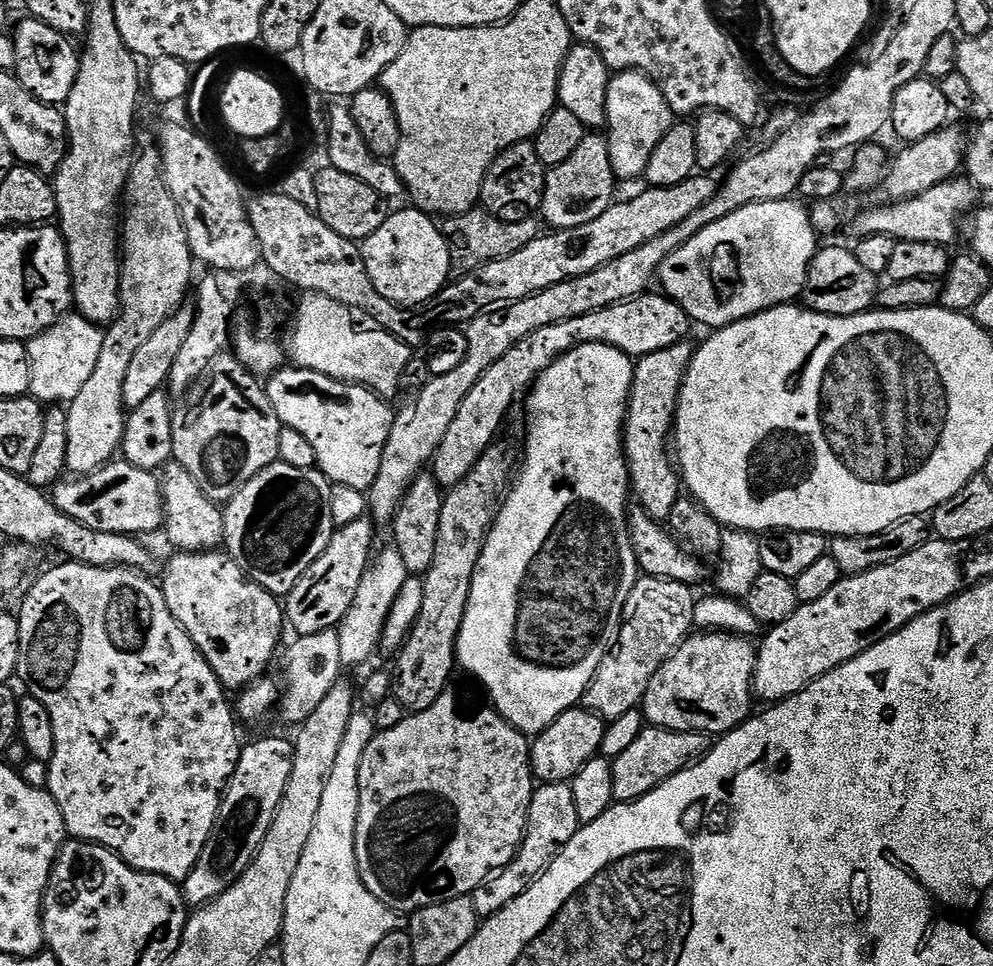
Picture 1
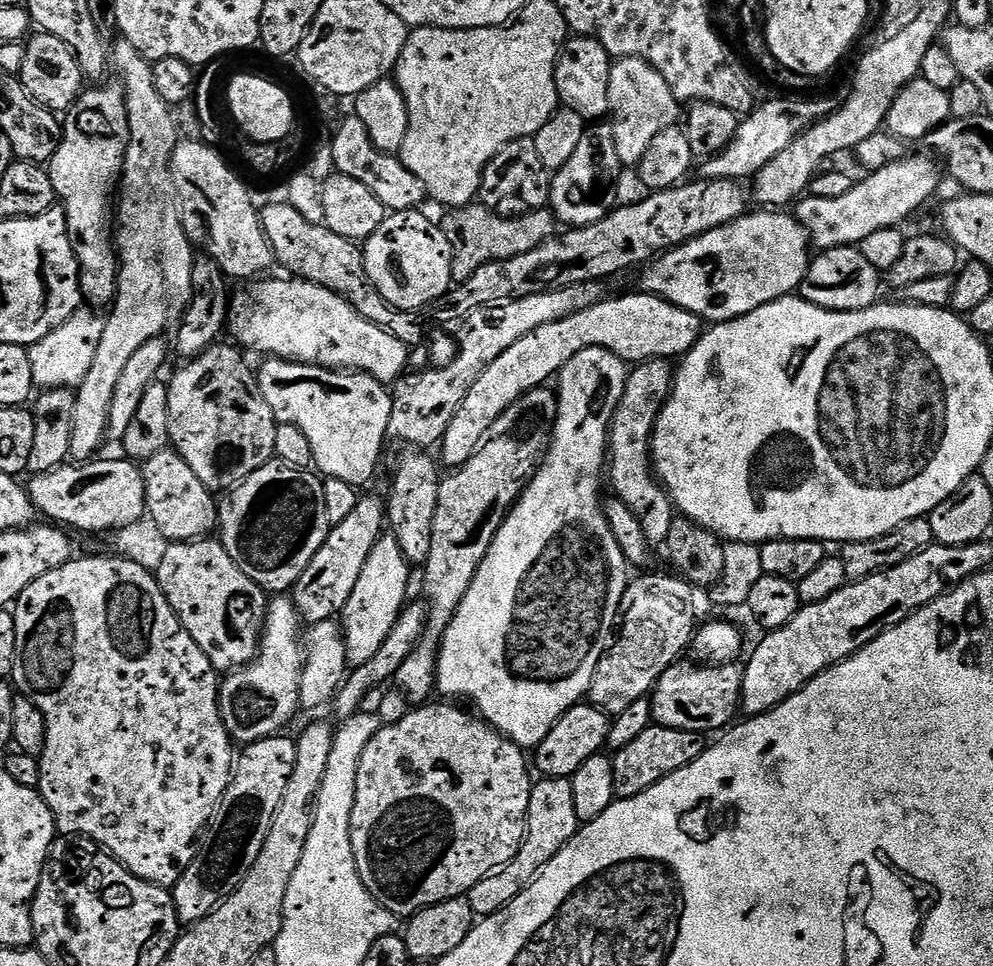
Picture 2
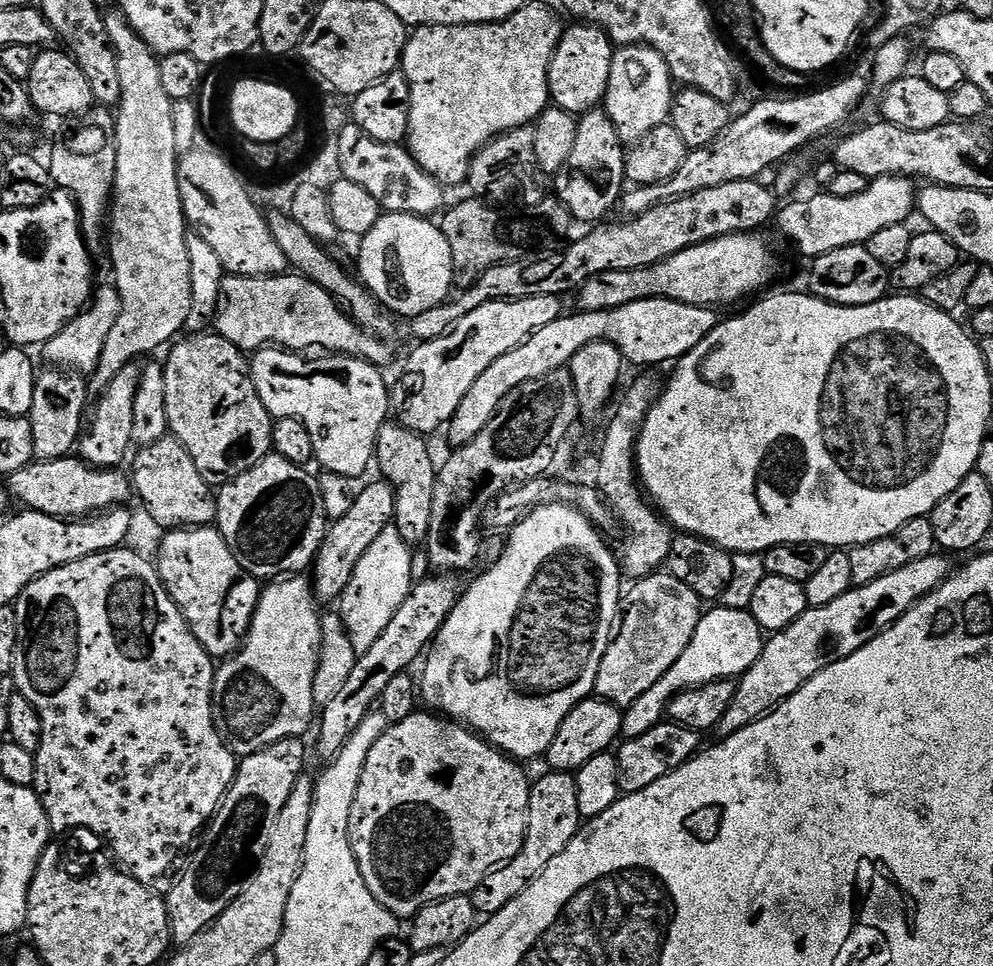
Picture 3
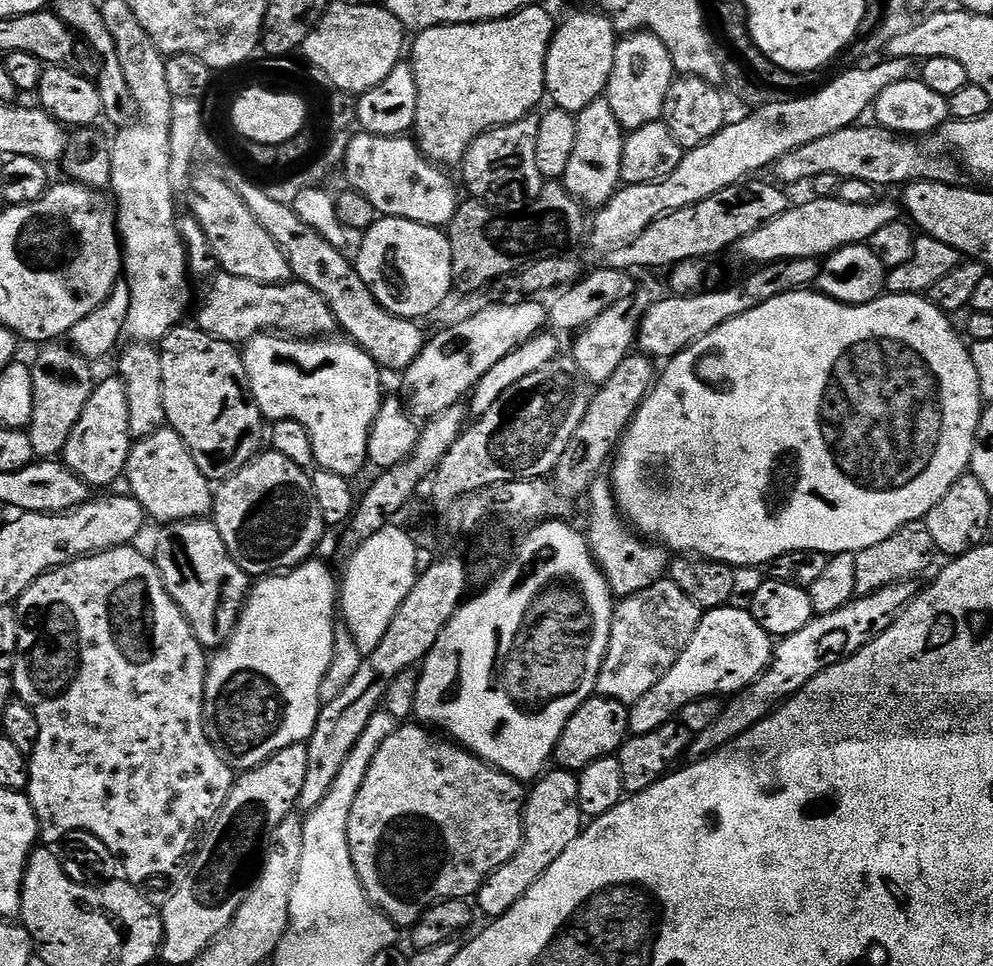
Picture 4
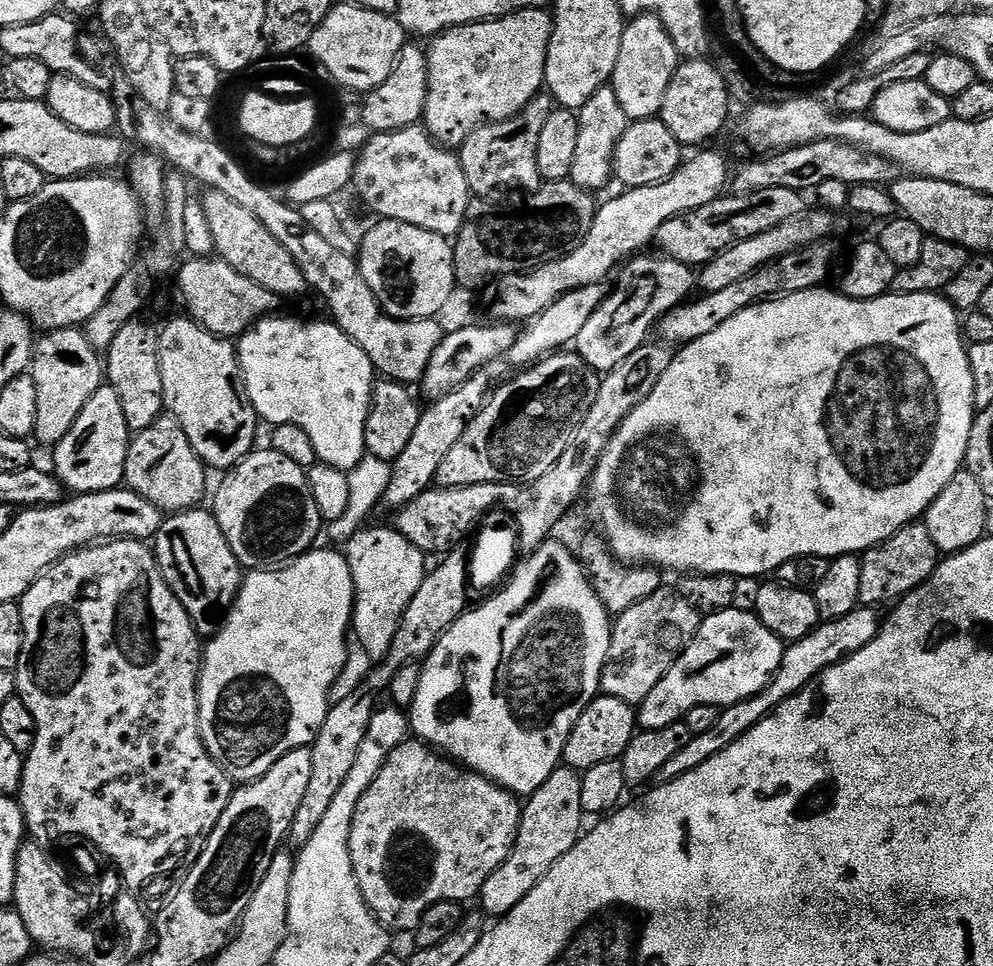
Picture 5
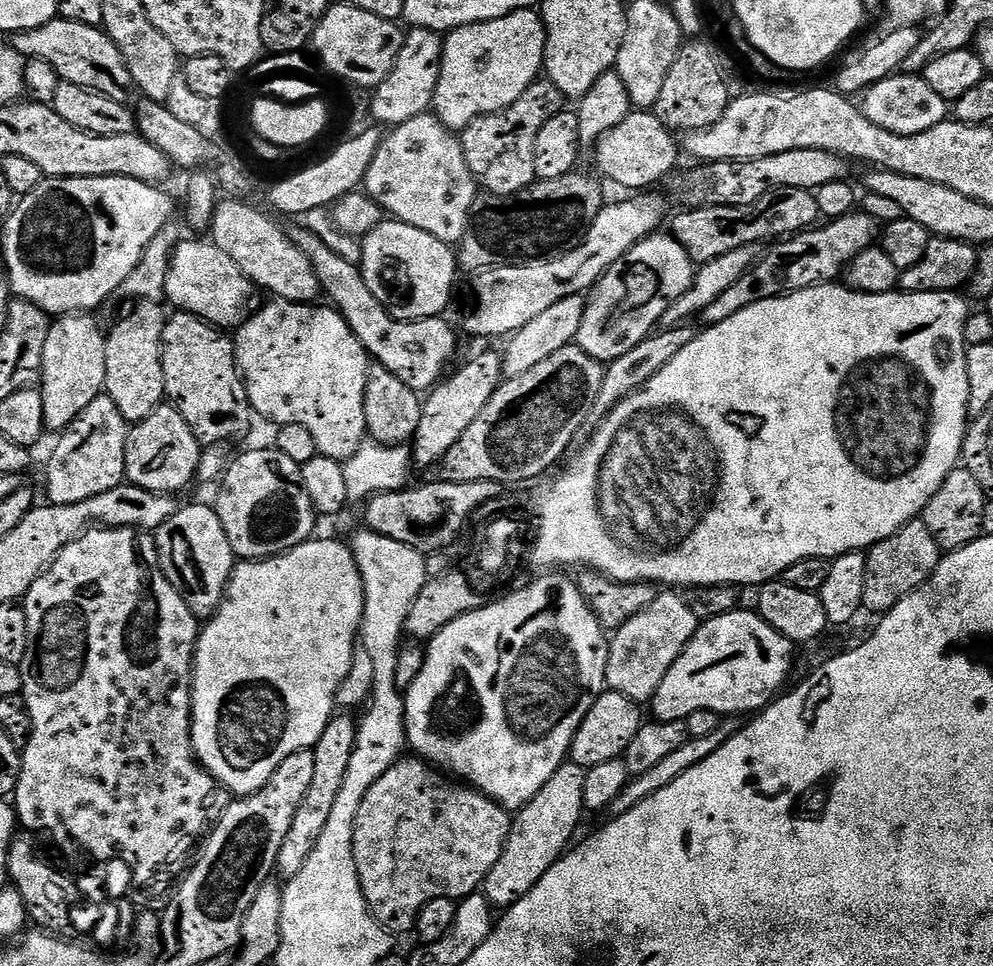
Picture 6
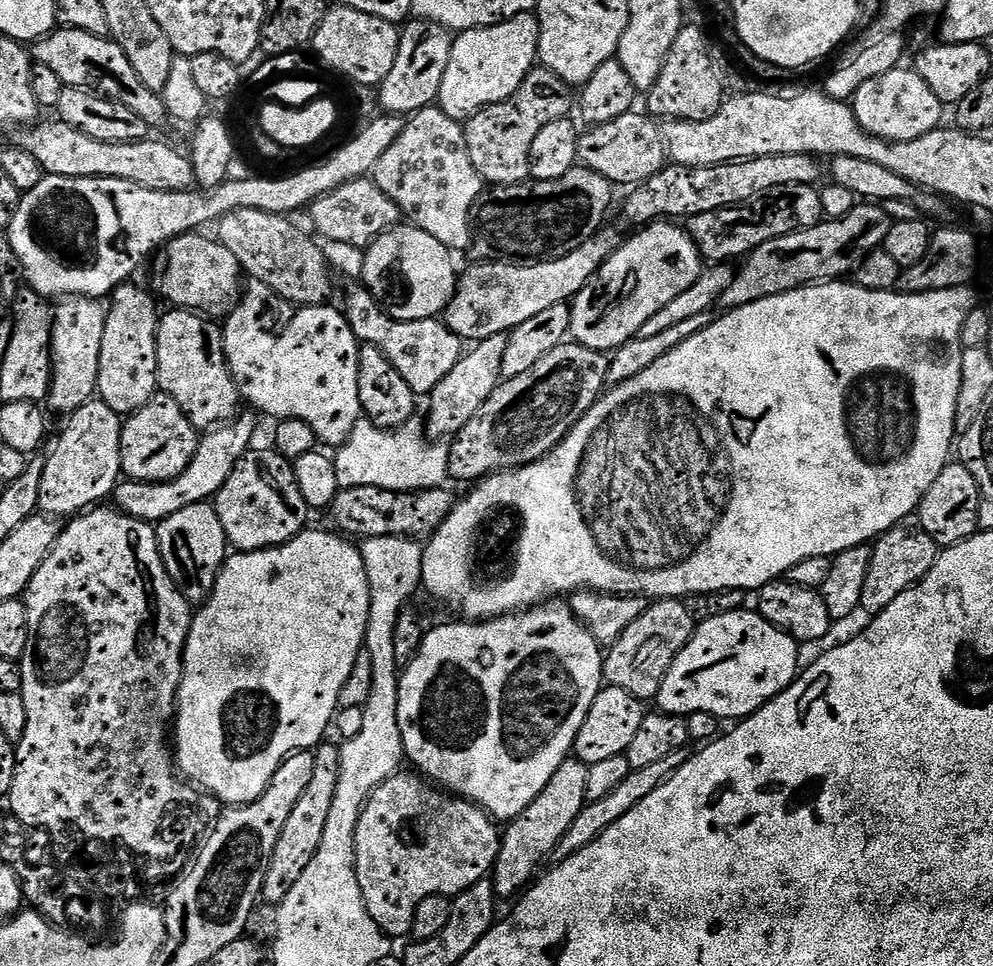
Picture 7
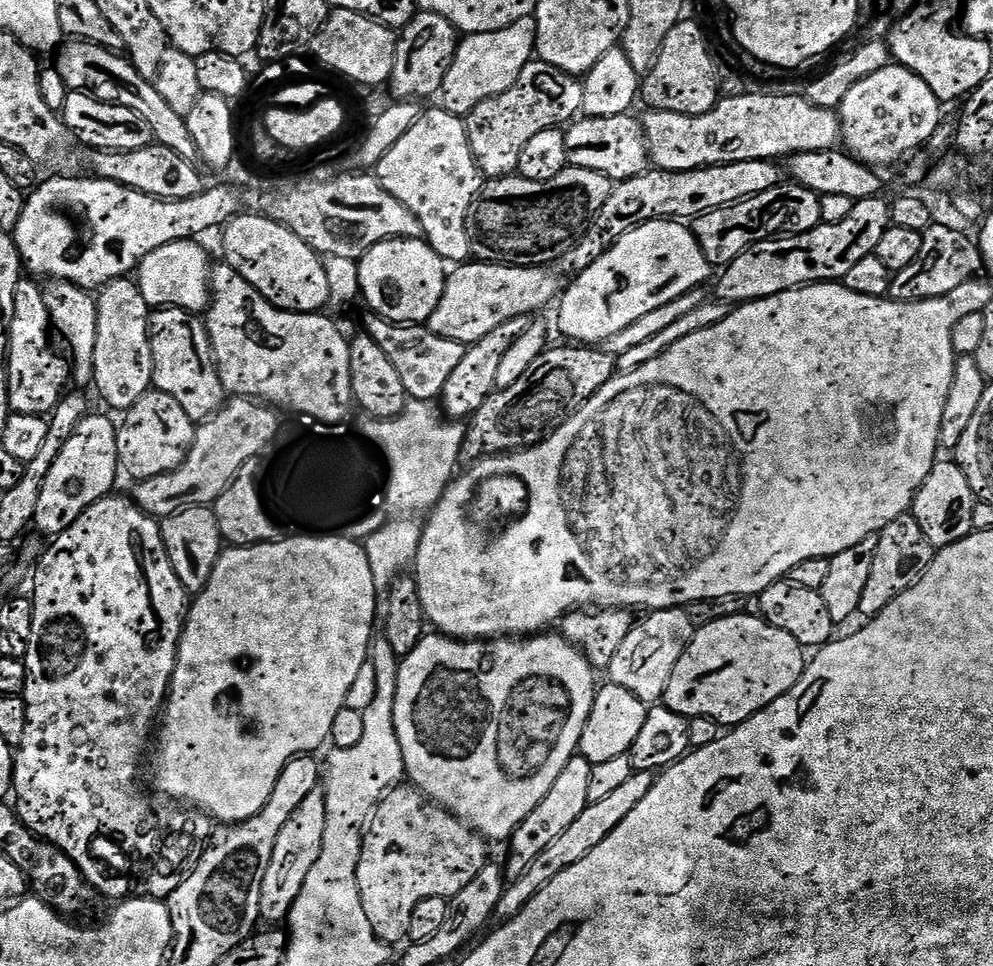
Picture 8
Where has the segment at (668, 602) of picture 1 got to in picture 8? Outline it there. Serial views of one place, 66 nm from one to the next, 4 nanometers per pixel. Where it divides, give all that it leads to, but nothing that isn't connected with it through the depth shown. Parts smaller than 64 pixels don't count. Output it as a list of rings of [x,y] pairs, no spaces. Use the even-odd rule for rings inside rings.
[[[683,607],[658,608],[649,611],[645,616],[648,617],[637,622],[630,634],[626,634],[626,642],[618,646],[618,654],[614,654],[614,662],[610,662],[606,676],[611,683],[630,690],[634,698],[651,706],[663,701],[670,674],[674,674],[678,658],[682,658],[688,648],[694,629]]]

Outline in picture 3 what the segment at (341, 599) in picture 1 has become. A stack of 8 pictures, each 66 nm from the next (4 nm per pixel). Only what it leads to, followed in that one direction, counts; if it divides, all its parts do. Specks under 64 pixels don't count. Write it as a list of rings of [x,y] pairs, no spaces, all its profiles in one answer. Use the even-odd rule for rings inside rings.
[[[376,478],[373,484],[368,484],[357,491],[354,506],[350,506],[346,518],[331,521],[327,534],[320,547],[320,552],[310,569],[310,583],[312,591],[316,593],[317,601],[339,601],[340,595],[350,586],[350,577],[358,567],[362,554],[370,550],[370,546],[392,524],[394,518],[394,498],[396,491],[392,485],[383,478]]]

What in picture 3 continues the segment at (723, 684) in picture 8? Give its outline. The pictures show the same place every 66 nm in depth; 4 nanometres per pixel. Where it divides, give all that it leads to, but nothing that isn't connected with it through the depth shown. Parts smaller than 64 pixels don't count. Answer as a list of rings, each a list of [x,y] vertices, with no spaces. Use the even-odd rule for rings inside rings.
[[[721,606],[709,608],[712,609],[709,612],[707,609],[701,615],[698,626],[694,630],[694,638],[690,638],[690,646],[686,646],[686,650],[682,650],[682,658],[678,658],[678,662],[674,662],[674,666],[670,666],[670,670],[666,670],[666,674],[662,674],[662,678],[658,682],[654,682],[654,686],[650,686],[650,690],[646,690],[646,694],[641,694],[633,704],[623,709],[624,721],[620,734],[624,740],[642,738],[642,734],[646,734],[646,730],[654,730],[654,726],[665,719],[668,703],[680,692],[686,692],[690,688],[701,688],[704,684],[713,684],[719,680],[739,678],[750,670],[750,666],[754,666],[754,662],[758,662],[764,649],[766,636],[758,626],[758,622],[754,622],[751,612]]]

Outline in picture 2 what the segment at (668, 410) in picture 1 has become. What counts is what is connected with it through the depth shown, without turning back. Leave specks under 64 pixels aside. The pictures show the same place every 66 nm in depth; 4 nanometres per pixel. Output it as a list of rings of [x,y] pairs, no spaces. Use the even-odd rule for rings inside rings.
[[[647,360],[635,365],[629,371],[622,398],[614,410],[612,425],[608,428],[607,479],[612,479],[615,499],[626,502],[626,506],[634,510],[634,516],[638,522],[642,522],[646,538],[654,546],[667,541],[674,519],[672,500],[652,467],[652,431],[668,400],[668,393],[672,391],[673,379],[674,368],[669,361]]]

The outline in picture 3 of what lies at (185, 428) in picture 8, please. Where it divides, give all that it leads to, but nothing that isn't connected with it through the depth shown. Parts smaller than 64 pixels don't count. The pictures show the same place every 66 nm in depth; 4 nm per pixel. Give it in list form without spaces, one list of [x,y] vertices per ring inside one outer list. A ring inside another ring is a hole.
[[[165,438],[139,449],[132,464],[130,479],[135,495],[144,499],[148,516],[160,530],[207,528],[216,522],[217,493],[194,466],[194,458],[186,454],[186,446],[175,438]]]

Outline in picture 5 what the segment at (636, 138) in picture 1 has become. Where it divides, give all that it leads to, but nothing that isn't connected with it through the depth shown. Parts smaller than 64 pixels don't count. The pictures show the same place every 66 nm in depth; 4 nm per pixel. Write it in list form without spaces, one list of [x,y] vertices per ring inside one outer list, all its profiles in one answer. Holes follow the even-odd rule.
[[[645,14],[625,23],[622,50],[618,50],[618,66],[614,66],[610,86],[629,122],[659,117],[666,86],[670,86],[670,78],[674,78],[674,70],[681,59],[670,34],[656,16]]]

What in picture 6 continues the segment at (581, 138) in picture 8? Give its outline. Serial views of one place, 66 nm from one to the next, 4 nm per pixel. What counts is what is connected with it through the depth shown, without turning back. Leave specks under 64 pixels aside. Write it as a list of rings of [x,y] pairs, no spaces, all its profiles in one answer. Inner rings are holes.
[[[633,110],[618,126],[614,126],[594,146],[596,168],[605,181],[613,180],[620,188],[652,190],[676,168],[676,159],[682,156],[677,137],[658,122],[655,111]]]

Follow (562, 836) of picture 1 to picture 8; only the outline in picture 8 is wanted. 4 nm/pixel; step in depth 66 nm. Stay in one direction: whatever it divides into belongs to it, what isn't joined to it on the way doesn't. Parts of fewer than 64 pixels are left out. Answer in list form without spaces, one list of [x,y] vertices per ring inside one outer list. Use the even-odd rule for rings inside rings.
[[[579,754],[572,756],[570,762],[566,762],[562,774],[558,774],[554,786],[550,786],[550,794],[546,794],[546,798],[542,798],[542,802],[538,802],[538,806],[534,806],[534,810],[526,814],[526,822],[522,822],[518,830],[514,830],[506,844],[506,876],[509,881],[522,878],[522,874],[526,874],[526,870],[530,870],[534,861],[541,857],[542,850],[546,850],[546,846],[551,846],[581,816],[582,810],[586,810],[590,798],[592,766],[586,757]]]

